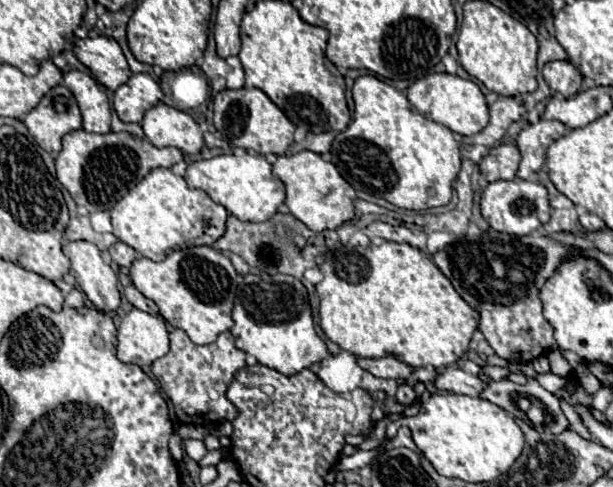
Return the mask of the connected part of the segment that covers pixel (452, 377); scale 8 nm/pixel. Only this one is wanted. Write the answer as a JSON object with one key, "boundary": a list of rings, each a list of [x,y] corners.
{"boundary":[[[455,366],[451,368],[441,368],[441,374],[435,380],[435,386],[439,390],[447,390],[447,392],[457,392],[457,394],[467,394],[467,396],[479,396],[487,384],[477,376],[477,374],[469,374],[463,372]]]}

